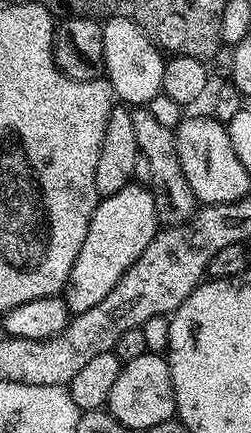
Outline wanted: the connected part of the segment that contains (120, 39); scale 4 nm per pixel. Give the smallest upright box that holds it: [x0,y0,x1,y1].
[102,16,166,108]

